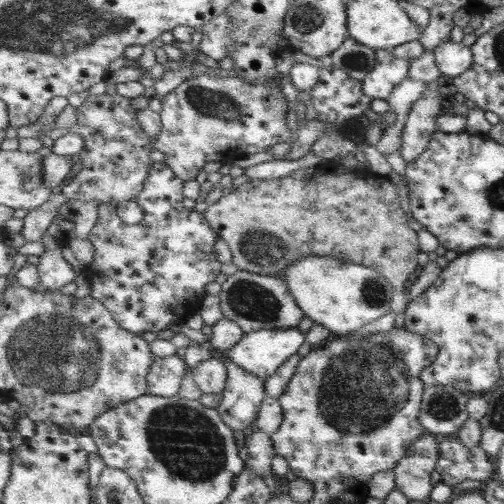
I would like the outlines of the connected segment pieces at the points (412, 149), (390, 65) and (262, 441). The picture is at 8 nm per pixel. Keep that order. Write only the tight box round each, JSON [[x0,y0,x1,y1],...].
[[402,82,446,162],[363,50,410,101],[246,431,276,476]]

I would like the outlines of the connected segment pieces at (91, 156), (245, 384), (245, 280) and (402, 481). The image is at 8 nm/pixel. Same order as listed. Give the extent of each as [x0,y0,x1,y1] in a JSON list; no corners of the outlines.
[[61,94,155,206],[218,360,266,431],[219,270,306,333],[394,431,440,501]]

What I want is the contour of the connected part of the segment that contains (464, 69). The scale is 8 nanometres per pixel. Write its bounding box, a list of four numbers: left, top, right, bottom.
[433,42,474,79]

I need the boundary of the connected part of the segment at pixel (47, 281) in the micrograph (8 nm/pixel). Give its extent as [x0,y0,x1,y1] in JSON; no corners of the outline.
[37,249,78,291]

